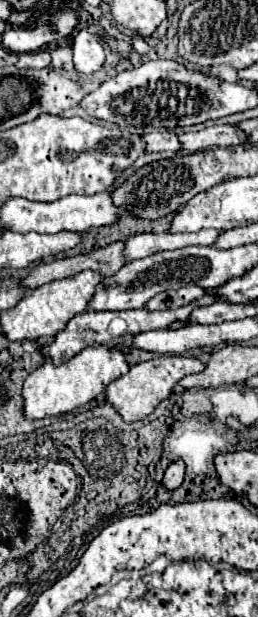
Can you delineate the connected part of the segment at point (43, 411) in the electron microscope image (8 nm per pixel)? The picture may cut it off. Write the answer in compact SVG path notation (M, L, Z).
M92 346L70 358L68 362L54 366L52 362L44 362L38 370L34 370L22 388L24 398L24 416L28 420L42 420L52 416L64 416L72 410L84 406L86 402L94 400L98 394L104 392L104 388L126 374L130 364L124 358L124 352L110 350L108 346Z

